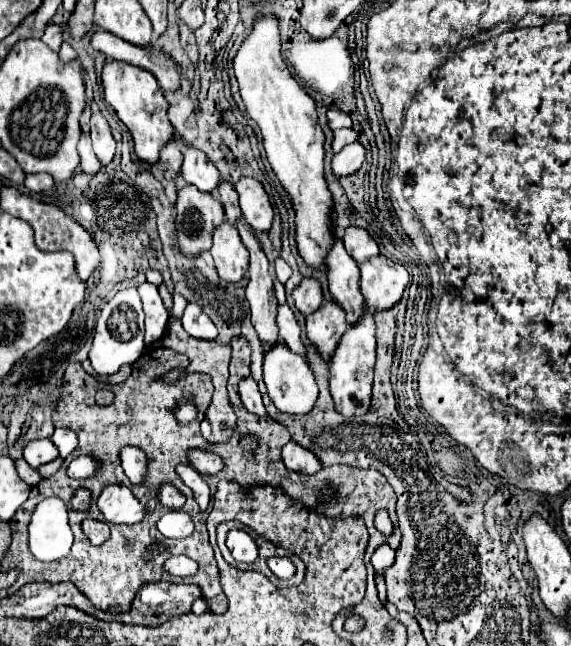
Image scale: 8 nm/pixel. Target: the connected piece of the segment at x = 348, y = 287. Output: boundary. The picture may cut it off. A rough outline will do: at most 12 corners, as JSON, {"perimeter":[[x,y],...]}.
{"perimeter":[[333,224],[325,260],[329,292],[347,312],[363,314],[359,266],[343,248]]}

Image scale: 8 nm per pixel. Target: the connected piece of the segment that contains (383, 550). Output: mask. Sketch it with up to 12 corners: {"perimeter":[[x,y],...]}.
{"perimeter":[[391,546],[375,550],[371,564],[375,574],[383,576],[395,562]]}

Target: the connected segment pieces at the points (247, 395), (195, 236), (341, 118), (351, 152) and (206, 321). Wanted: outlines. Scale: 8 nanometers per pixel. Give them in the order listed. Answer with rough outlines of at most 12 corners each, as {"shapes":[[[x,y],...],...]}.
{"shapes":[[[239,382],[243,406],[259,418],[269,418],[257,382]],[[187,184],[177,196],[179,248],[211,248],[223,204]],[[329,110],[331,130],[349,128],[349,114],[341,110]],[[359,140],[347,144],[331,162],[335,176],[355,174],[365,160]],[[189,302],[183,328],[193,338],[215,340],[217,328],[199,304]]]}

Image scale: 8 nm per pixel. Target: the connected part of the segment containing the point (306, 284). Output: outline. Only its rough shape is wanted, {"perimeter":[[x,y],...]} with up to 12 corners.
{"perimeter":[[303,278],[291,296],[305,316],[323,302],[321,284]]}

